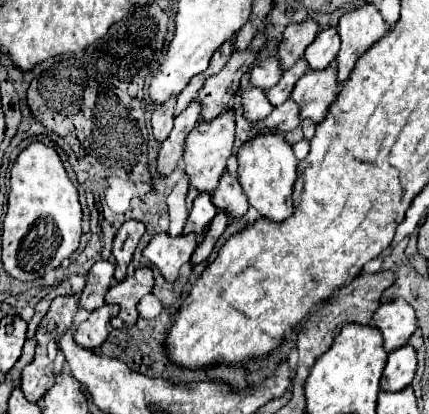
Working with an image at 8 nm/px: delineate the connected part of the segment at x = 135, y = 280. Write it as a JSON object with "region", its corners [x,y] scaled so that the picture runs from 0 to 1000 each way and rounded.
{"region":[[[324,645],[315,664],[291,669],[282,684],[263,688],[245,713],[245,732],[254,737],[273,732],[282,746],[277,761],[259,775],[259,790],[268,795],[310,790],[319,775],[319,732],[352,703],[357,703],[357,659],[347,645]]]}

